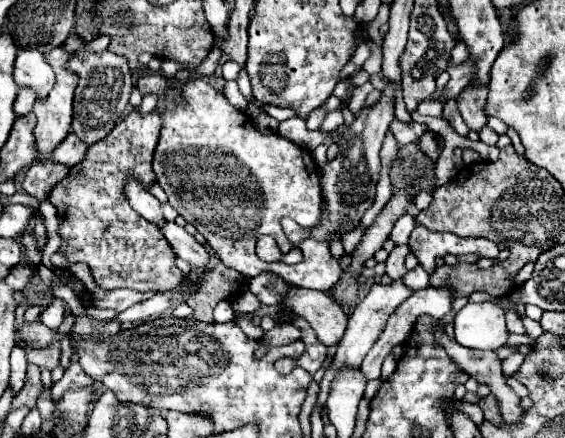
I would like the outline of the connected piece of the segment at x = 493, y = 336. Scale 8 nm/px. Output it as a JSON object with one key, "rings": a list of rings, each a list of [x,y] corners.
{"rings":[[[468,302],[454,316],[454,338],[466,348],[498,350],[508,340],[504,310],[496,302]]]}

